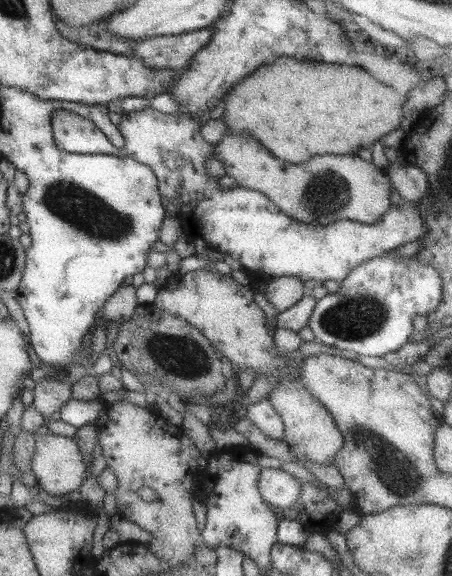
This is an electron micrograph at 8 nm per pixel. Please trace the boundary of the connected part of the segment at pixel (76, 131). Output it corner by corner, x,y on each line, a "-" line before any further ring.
151,107
134,111
123,116
118,125
119,135
123,136
122,148
117,148
107,136
95,127
89,119
83,119
71,111
59,109
51,115
51,131
53,142
60,150
69,153
105,154
119,158
131,158
136,162
151,167
157,180
157,190
164,203
170,197
179,195
183,205
179,208
182,233
189,243
195,246
195,254
205,256
215,262
225,262
232,271
241,270
252,277
266,277
268,280
279,277
297,277
301,282
313,280
316,284
327,280
341,282
351,269
363,261
382,256
394,248
417,241
426,231
426,224
417,212
417,205
410,202
405,209
398,204
391,205
377,223
366,225
351,220
337,220
328,225
309,226
290,219
268,198
251,189
243,189
233,185
231,189
219,189
217,179
207,174
205,162
213,158
213,144
207,143
200,135
200,122
185,113
164,114

